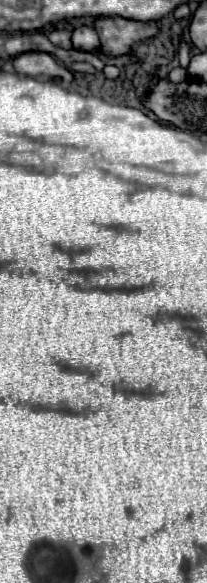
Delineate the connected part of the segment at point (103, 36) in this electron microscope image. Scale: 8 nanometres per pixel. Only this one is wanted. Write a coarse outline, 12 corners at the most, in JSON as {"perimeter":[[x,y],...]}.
{"perimeter":[[96,19],[106,55],[126,55],[156,35],[156,23]]}

